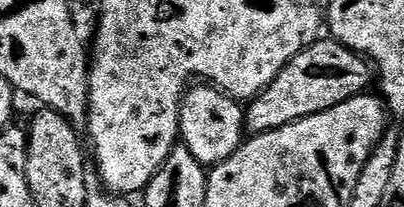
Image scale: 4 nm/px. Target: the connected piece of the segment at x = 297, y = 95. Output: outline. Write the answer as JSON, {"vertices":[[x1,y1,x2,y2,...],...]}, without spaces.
{"vertices":[[318,38,309,47,304,48,286,68,256,96,254,100,248,101,245,108,245,127,252,135,258,136,271,130,279,130,296,120,307,118,311,114,319,114,339,106,339,102,347,102,353,96,362,95,365,88,371,84,371,65,363,56,357,55,347,46,343,46,338,40,332,38]]}

